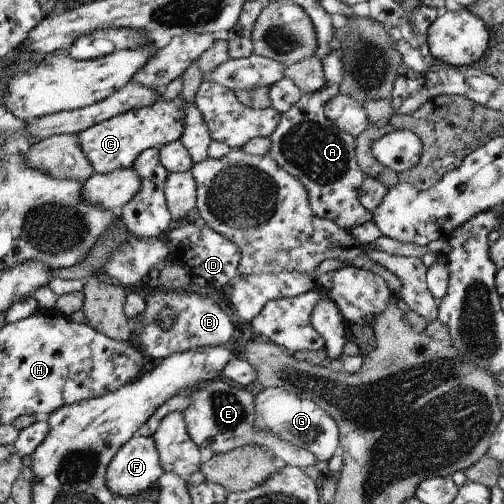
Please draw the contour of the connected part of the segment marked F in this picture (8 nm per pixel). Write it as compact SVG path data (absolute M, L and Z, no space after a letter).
M141 434L134 435L120 451L116 458L108 466L105 472L105 483L119 497L134 497L143 493L155 493L158 479L165 474L165 469L161 465L161 455L152 437L143 437Z

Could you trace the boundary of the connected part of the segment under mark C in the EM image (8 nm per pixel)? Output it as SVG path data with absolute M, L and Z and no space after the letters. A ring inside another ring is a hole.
M181 95L172 102L158 97L150 106L123 112L77 133L77 143L96 174L105 175L118 169L130 169L142 151L164 146L182 136L185 104Z

